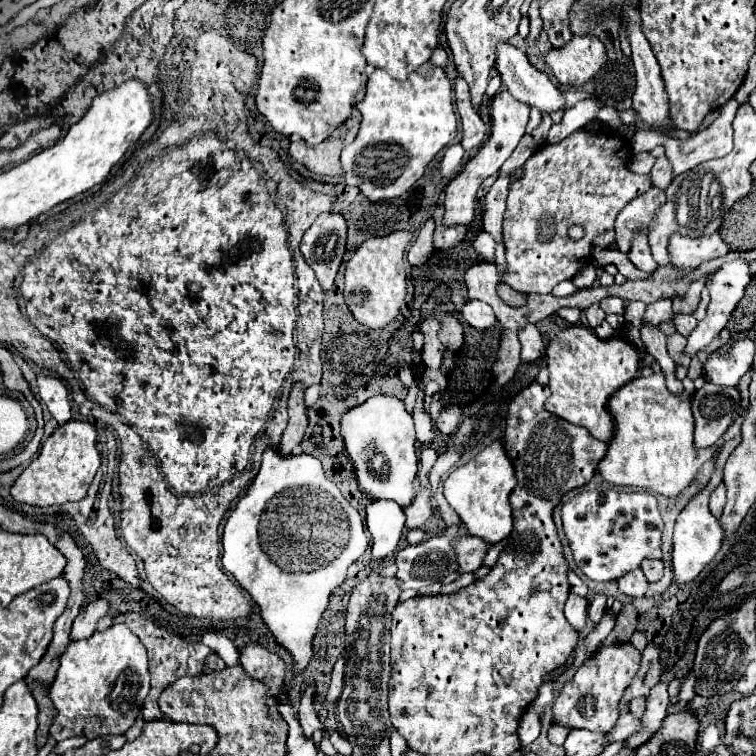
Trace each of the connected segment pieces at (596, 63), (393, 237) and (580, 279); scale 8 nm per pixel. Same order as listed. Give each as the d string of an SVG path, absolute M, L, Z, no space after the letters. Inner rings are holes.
M575 36L565 46L549 50L543 60L561 84L579 86L605 64L605 46L595 36Z
M393 232L383 238L365 240L345 266L343 298L353 318L367 328L383 328L397 314L407 294L405 252L413 240L411 232Z
M587 264L581 272L577 272L577 274L573 276L573 284L575 284L575 288L579 288L579 290L593 286L593 284L595 284L595 266L593 266L593 264Z

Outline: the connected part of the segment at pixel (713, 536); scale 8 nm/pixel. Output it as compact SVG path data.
M735 436L733 440L729 440L727 444L723 444L719 448L719 454L715 458L715 468L713 468L713 480L709 482L709 486L705 490L701 490L685 508L683 512L677 516L677 524L675 524L675 534L673 534L673 566L675 566L675 576L677 582L691 582L693 578L697 578L697 574L713 560L713 556L719 552L721 548L721 540L723 540L723 532L721 532L721 524L719 520L711 514L709 510L709 494L715 490L715 486L719 484L721 476L723 476L723 466L725 460L729 458L729 454L735 450L735 446L741 442L741 436Z

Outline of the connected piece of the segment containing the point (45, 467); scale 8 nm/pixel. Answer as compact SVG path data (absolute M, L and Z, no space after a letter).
M69 420L59 426L43 444L39 456L23 470L23 474L11 486L11 496L21 504L31 506L53 506L65 502L77 502L85 498L95 472L99 470L101 456L95 450L97 432L93 424Z

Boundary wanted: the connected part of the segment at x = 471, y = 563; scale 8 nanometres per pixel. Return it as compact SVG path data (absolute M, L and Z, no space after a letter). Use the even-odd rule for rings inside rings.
M463 534L461 538L453 538L451 546L457 556L457 572L459 574L477 570L489 550L489 544L483 544L483 540L477 540L475 536L469 536L469 534Z

